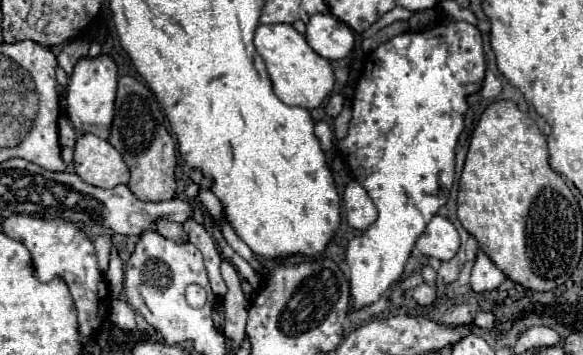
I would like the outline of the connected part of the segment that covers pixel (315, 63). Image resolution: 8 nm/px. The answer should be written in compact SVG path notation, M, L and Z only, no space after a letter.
M285 23L259 25L255 31L255 47L269 69L275 95L283 103L305 107L305 109L315 109L333 91L335 73L333 73L329 61L323 59L321 55L317 55L309 47L305 37L301 33L297 33L291 25L285 25Z

